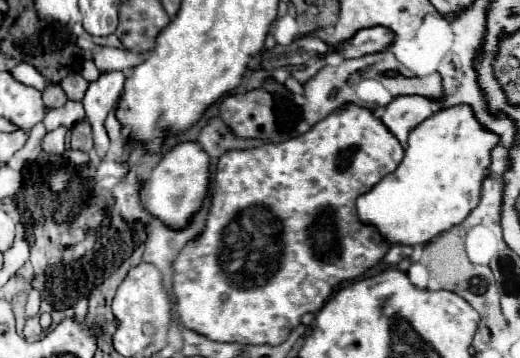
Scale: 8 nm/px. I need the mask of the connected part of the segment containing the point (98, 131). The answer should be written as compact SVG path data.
M107 72L89 84L89 90L85 94L85 100L89 102L89 108L85 108L85 112L93 128L93 140L95 140L95 150L99 158L105 158L109 150L109 138L103 128L103 122L117 102L123 90L123 82L125 82L123 72Z

